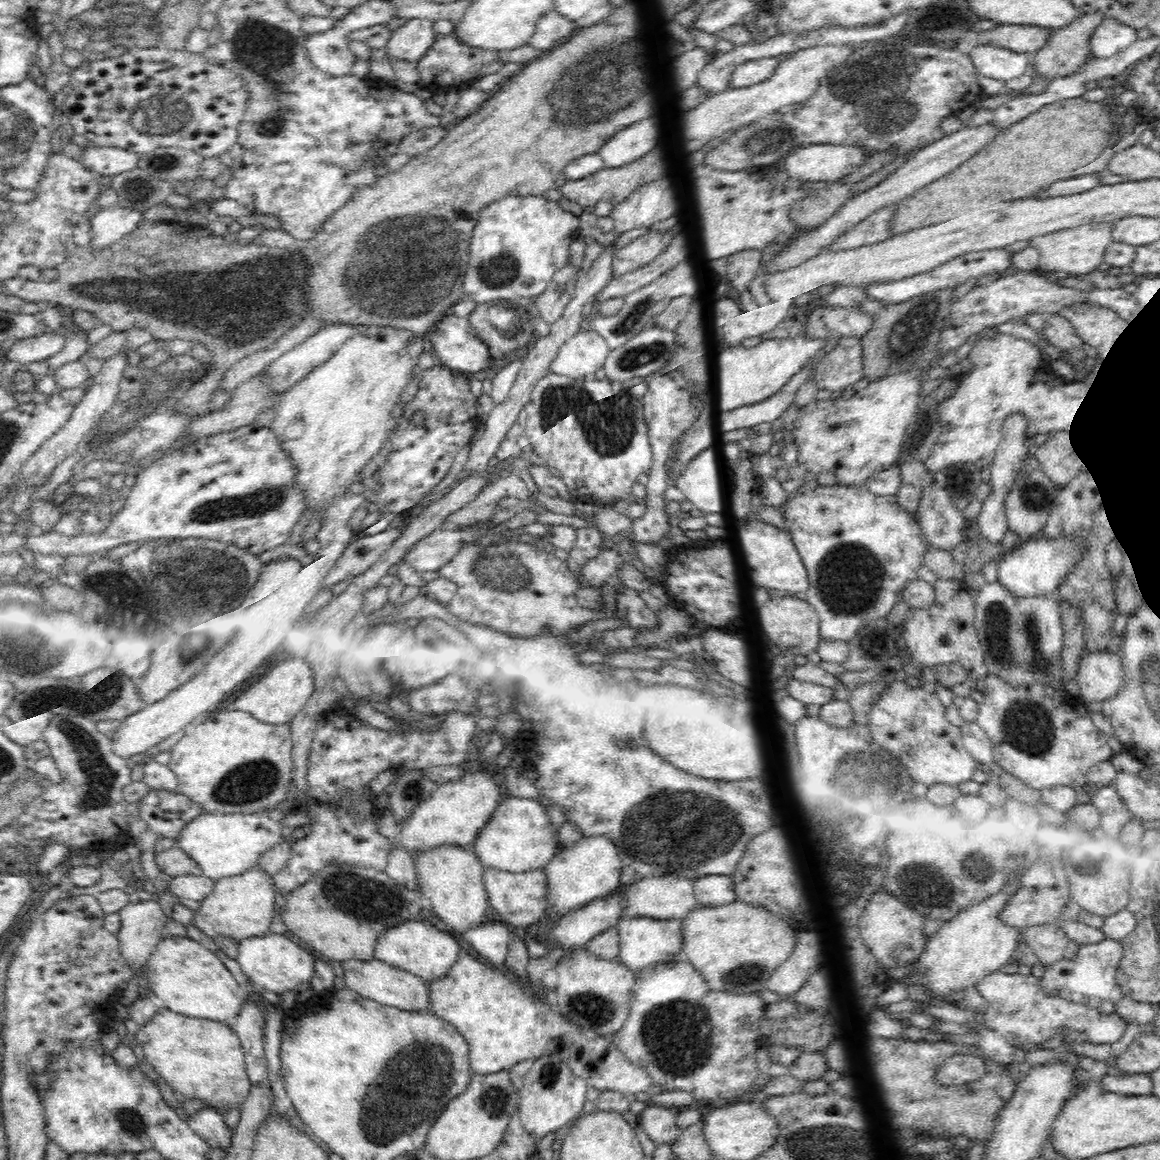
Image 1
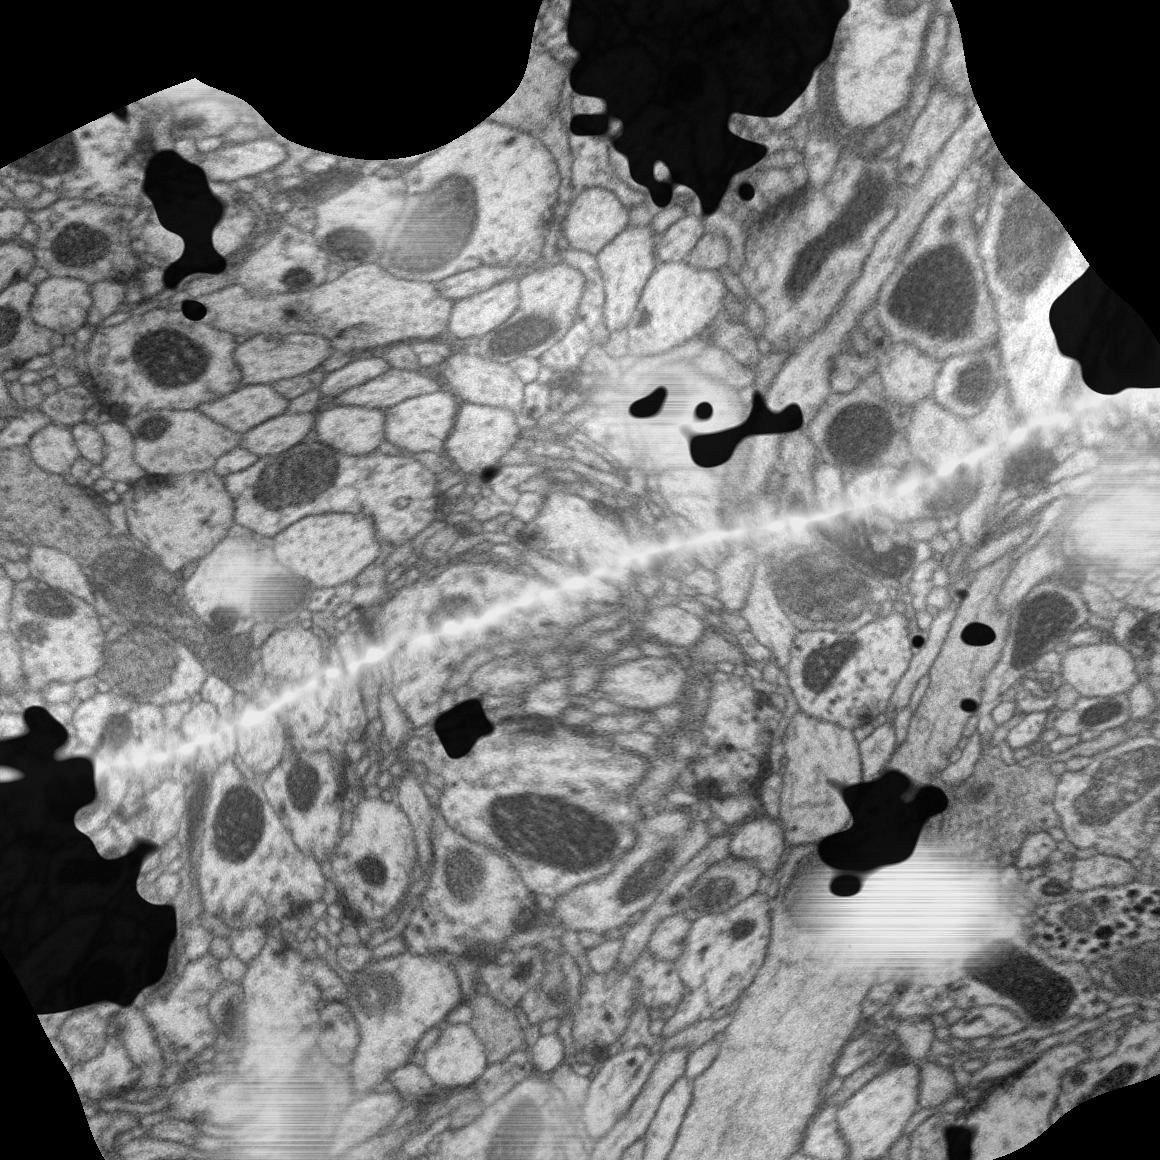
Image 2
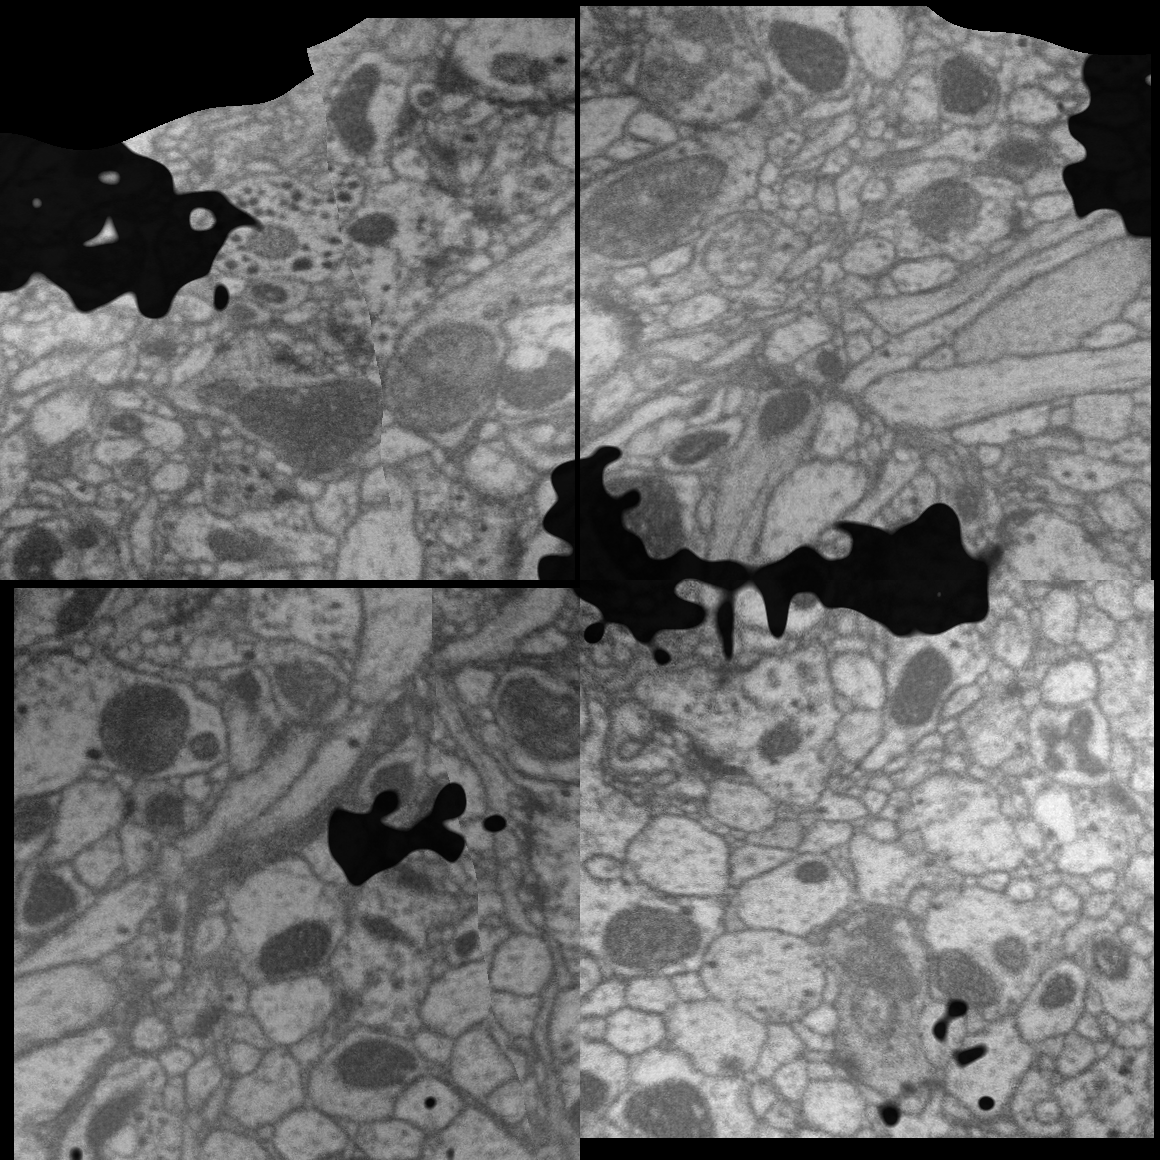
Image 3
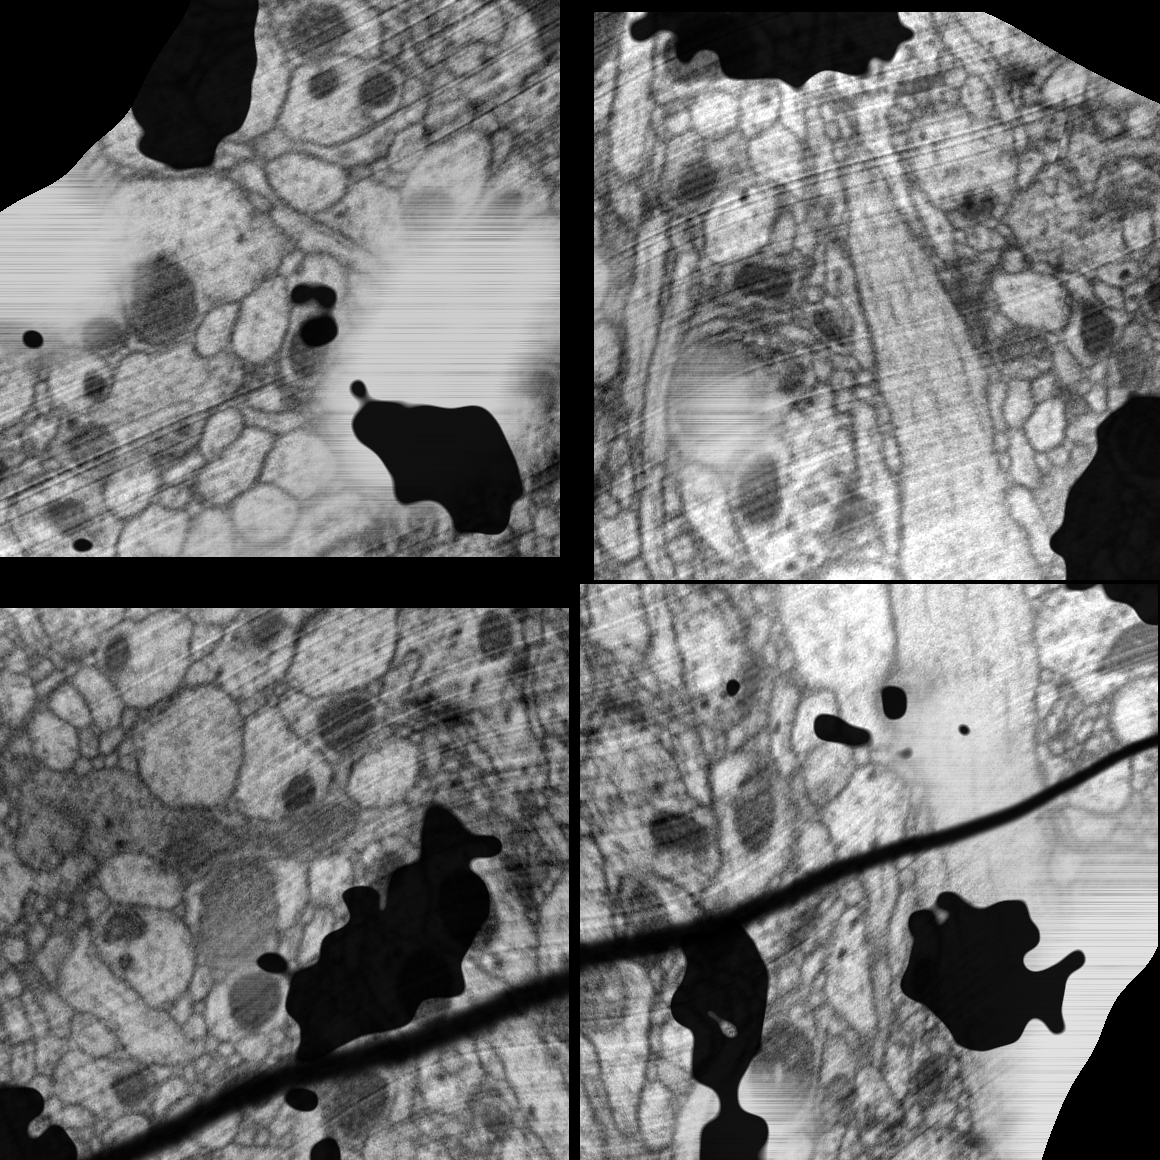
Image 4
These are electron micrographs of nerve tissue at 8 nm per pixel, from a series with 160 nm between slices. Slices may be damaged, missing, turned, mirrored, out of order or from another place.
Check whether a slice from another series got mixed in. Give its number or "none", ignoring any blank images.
none

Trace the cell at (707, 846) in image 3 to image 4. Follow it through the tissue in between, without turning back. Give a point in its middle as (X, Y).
(350, 645)

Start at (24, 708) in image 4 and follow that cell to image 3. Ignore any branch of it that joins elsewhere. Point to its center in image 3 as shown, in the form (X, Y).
(905, 1129)

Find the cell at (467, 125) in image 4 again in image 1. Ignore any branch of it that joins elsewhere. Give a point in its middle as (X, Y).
(175, 862)

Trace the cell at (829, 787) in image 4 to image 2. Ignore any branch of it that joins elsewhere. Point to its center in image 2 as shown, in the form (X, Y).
(745, 877)

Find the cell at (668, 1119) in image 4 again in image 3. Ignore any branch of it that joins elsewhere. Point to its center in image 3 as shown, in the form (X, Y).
(1032, 420)

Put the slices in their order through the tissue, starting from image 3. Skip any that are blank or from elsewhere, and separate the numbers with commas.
3, 1, 2, 4

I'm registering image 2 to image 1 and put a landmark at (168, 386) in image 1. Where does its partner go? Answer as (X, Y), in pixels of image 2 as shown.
(932, 733)

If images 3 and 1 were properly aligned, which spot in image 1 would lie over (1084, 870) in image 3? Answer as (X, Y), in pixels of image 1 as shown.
(1034, 787)

